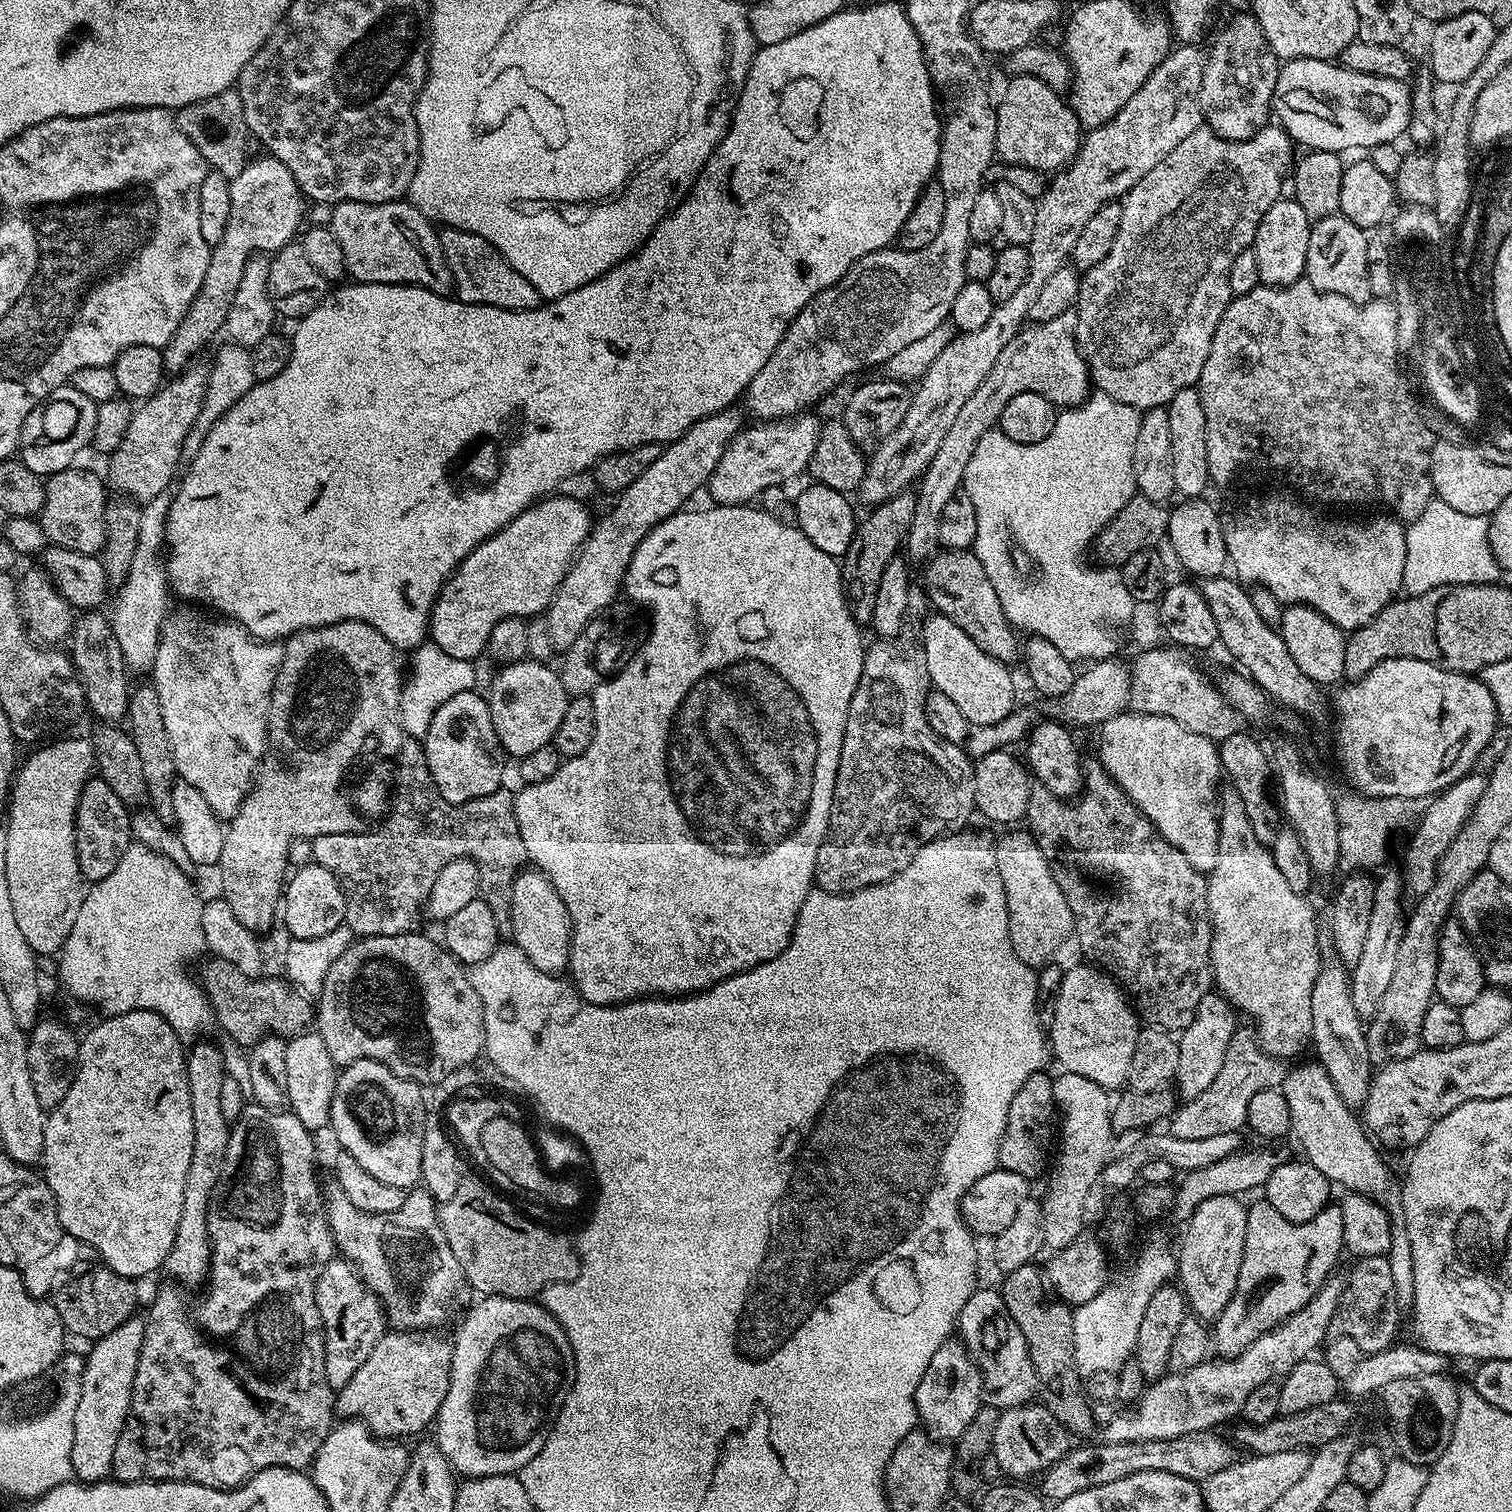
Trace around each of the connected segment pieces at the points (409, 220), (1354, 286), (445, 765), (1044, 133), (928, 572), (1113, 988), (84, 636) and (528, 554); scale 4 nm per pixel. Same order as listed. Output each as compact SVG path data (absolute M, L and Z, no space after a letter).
M403 199L391 200L385 204L367 204L343 200L331 209L332 237L342 248L345 273L358 284L416 284L439 296L449 295L453 291L450 266L442 254L440 237L433 221L429 220L410 202Z
M1339 214L1315 221L1310 230L1310 246L1306 246L1304 276L1320 292L1333 292L1350 298L1356 304L1363 304L1373 299L1368 277L1368 237L1369 233L1365 229L1354 226L1354 222Z
M479 691L454 694L434 714L430 730L422 737L424 760L434 786L442 798L451 804L465 804L486 794L501 791L506 753L500 747L494 722L490 718L488 701Z
M1013 75L1009 90L1002 104L994 108L996 113L996 150L1004 164L1032 168L1043 174L1052 174L1072 163L1082 143L1082 129L1072 105L1061 93L1051 89L1045 81L1036 77Z
M968 550L941 551L928 561L923 572L929 603L941 615L950 618L959 629L966 630L978 650L986 650L990 658L1009 666L1015 665L1015 660L1017 663L1021 659L1021 637L1006 618L998 594L975 553Z
M1084 964L1077 968L1069 967L1060 983L1058 1002L1050 1021L1050 1052L1055 1063L1057 1060L1061 1064L1059 1067L1063 1071L1082 1074L1082 1078L1090 1078L1090 1082L1098 1082L1098 1086L1109 1090L1120 1087L1123 1089L1128 1083L1130 1058L1134 1058L1134 1042L1138 1038L1141 1025L1138 1023L1137 1013L1130 1007L1129 997L1120 985L1099 967Z
M88 610L75 617L70 639L67 641L66 648L72 657L72 664L76 668L76 679L80 680L84 688L87 700L87 711L100 719L100 722L120 722L128 714L128 698L130 695L130 683L128 676L130 670L122 658L122 646L118 646L118 638L114 638L112 633L112 621L107 615L103 616L103 611Z
M549 495L515 516L501 532L489 536L486 542L477 546L448 577L436 596L432 617L428 620L430 640L438 646L438 650L446 650L446 654L453 658L475 661L476 655L487 649L490 630L494 630L498 622L515 616L531 618L547 613L562 578L568 573L568 567L594 527L594 516L588 513L582 501L560 495Z

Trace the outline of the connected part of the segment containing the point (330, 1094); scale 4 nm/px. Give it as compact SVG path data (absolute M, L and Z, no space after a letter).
M305 1030L293 1036L286 1043L286 1090L288 1091L287 1107L306 1126L308 1131L316 1134L319 1128L327 1129L330 1124L330 1108L334 1102L334 1090L338 1066L334 1058L330 1058L330 1050L326 1050L326 1042L322 1042L320 1033Z

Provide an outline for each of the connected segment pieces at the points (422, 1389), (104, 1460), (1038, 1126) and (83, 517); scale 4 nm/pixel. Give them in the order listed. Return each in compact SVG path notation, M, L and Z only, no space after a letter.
M385 1331L384 1337L374 1346L374 1354L358 1366L358 1371L346 1386L336 1392L336 1410L341 1417L359 1420L372 1433L381 1438L405 1438L416 1436L424 1427L435 1421L438 1410L450 1390L452 1369L452 1340L440 1336L439 1331L422 1332Z
M128 1319L110 1334L95 1341L78 1376L80 1397L74 1410L74 1450L70 1450L72 1474L77 1481L97 1484L112 1476L114 1446L124 1429L132 1401L134 1374L144 1341L145 1321Z
M1047 1071L1035 1072L1022 1086L1022 1090L1014 1094L1014 1102L1010 1102L1006 1118L1006 1130L1000 1143L999 1167L1029 1178L1045 1175L1054 1152L1054 1121L1057 1119L1058 1109L1052 1089L1053 1077L1048 1075Z
M73 466L47 477L45 504L39 512L38 519L42 530L55 547L65 548L71 552L80 552L84 556L94 556L104 546L106 506L109 497L104 496L106 484L101 473L99 476L98 473L91 472L88 468L80 467Z

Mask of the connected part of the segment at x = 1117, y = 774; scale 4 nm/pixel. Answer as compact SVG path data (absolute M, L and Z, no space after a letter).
M1125 710L1119 716L1099 725L1100 753L1098 759L1110 778L1118 782L1120 789L1128 795L1130 802L1138 806L1143 816L1153 824L1182 854L1186 854L1190 866L1202 873L1214 870L1218 862L1218 840L1220 838L1220 812L1216 808L1216 783L1222 780L1220 749L1203 732L1193 732L1191 727L1173 720L1171 716L1154 716L1140 710Z

